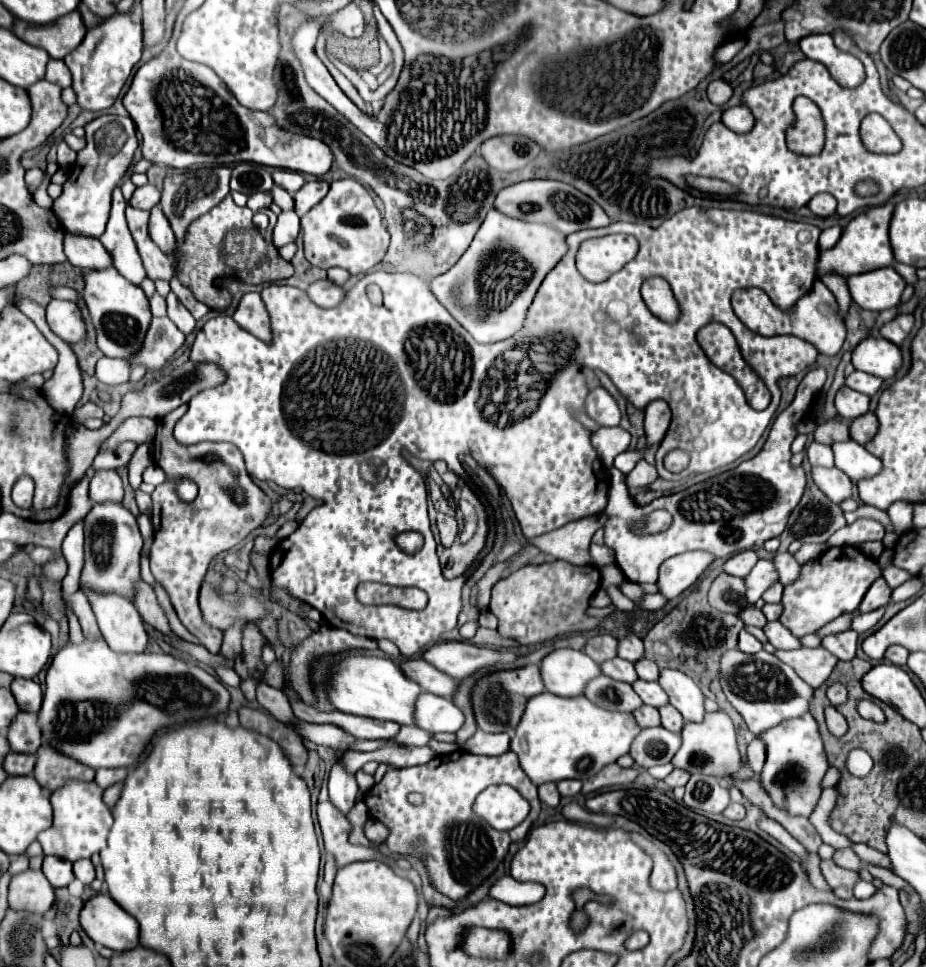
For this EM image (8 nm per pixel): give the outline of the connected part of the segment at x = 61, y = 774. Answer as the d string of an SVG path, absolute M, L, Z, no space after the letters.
M42 744L38 750L36 766L34 766L34 778L42 786L56 790L60 784L64 784L70 778L94 780L94 770L90 766L84 766L82 762L76 762L76 760L52 750L52 746Z

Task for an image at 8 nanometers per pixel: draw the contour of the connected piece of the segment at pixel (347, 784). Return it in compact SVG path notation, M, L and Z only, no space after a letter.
M338 760L328 776L328 792L330 792L330 802L334 806L338 806L344 814L348 814L348 810L354 806L356 802L356 794L358 794L358 784L354 774L350 774L342 760Z

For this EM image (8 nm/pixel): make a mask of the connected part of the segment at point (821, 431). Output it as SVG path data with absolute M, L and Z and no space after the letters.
M838 416L830 418L830 420L824 420L814 430L814 440L820 442L820 444L828 444L828 446L832 446L832 442L844 442L848 438L850 438L848 424L842 422Z

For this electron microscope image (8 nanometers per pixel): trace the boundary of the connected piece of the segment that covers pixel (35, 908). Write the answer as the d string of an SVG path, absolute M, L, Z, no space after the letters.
M24 870L10 882L8 894L10 908L44 914L54 904L54 888L42 874L42 870Z

